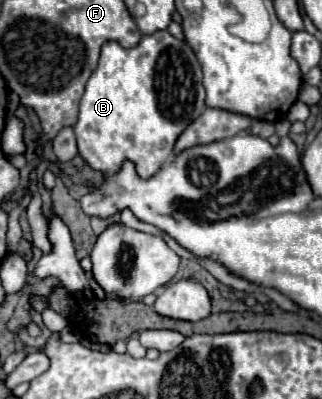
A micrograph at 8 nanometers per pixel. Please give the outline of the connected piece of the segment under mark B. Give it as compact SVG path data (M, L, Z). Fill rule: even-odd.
M157 30L143 36L133 48L123 48L117 42L105 42L101 48L99 66L91 74L85 94L79 104L75 128L77 148L93 170L115 174L125 160L137 166L141 178L153 176L159 166L173 158L173 146L179 134L205 110L205 88L201 84L201 64L185 40L173 38L167 30Z

